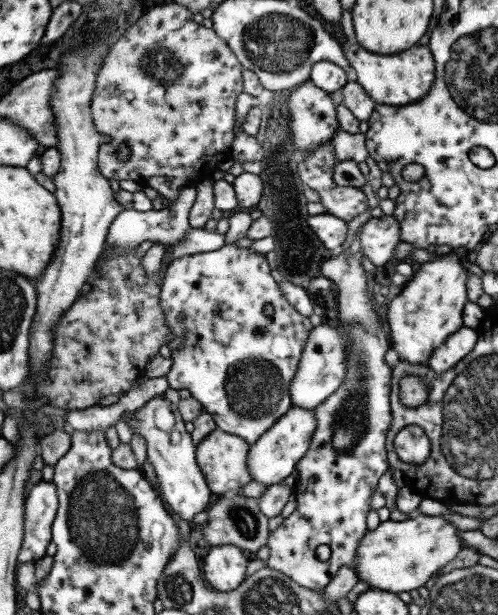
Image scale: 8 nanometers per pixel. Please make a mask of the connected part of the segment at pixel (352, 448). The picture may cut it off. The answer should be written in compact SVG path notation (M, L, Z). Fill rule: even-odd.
M348 250L343 251L338 255L333 254L320 268L321 274L331 280L337 289L338 328L349 344L345 349L345 375L341 386L313 408L316 426L305 455L295 464L297 478L292 486L295 509L283 519L280 526L271 530L266 543L269 548L266 566L287 575L299 586L314 591L323 589L339 570L339 566L349 567L353 564L355 550L368 532L365 517L371 510L371 494L377 488L379 477L390 469L386 458L385 435L391 422L389 382L392 367L383 359L383 354L390 346L387 343L388 335L380 329L381 323L371 305L372 278L359 265L357 259L360 256L360 253L351 255ZM319 545L327 545L330 549L330 556L325 561L320 561L315 555L315 548Z

